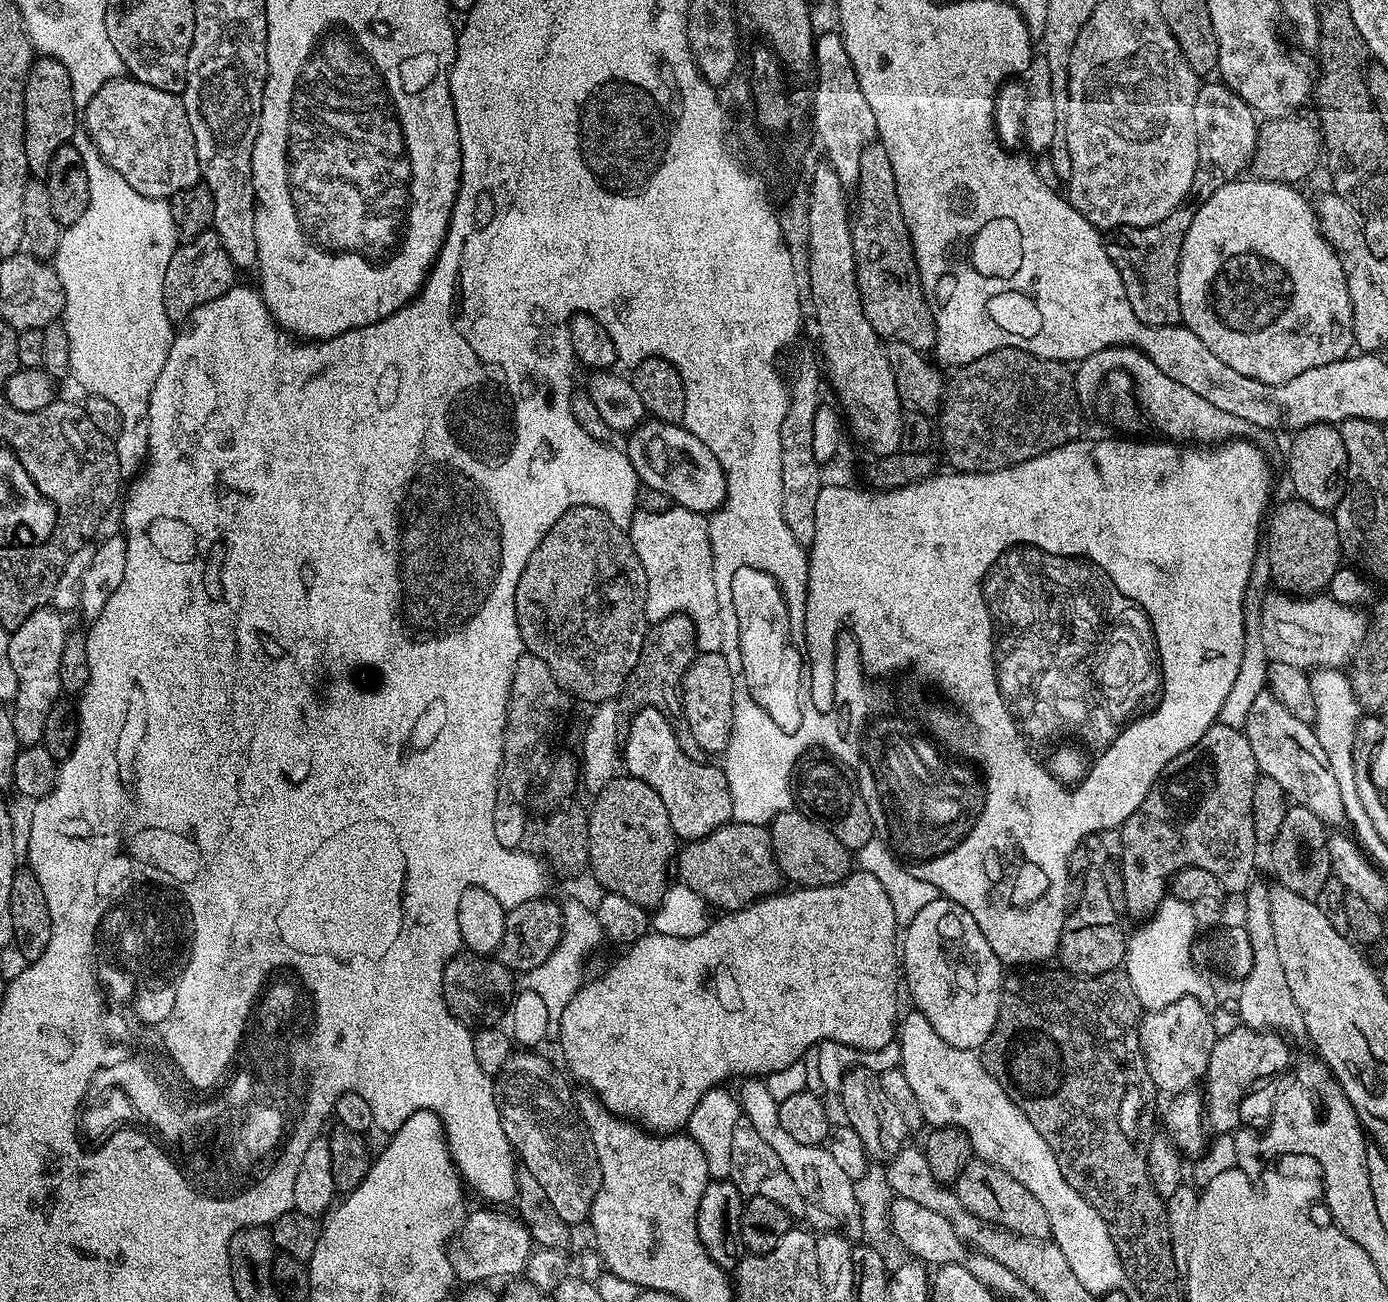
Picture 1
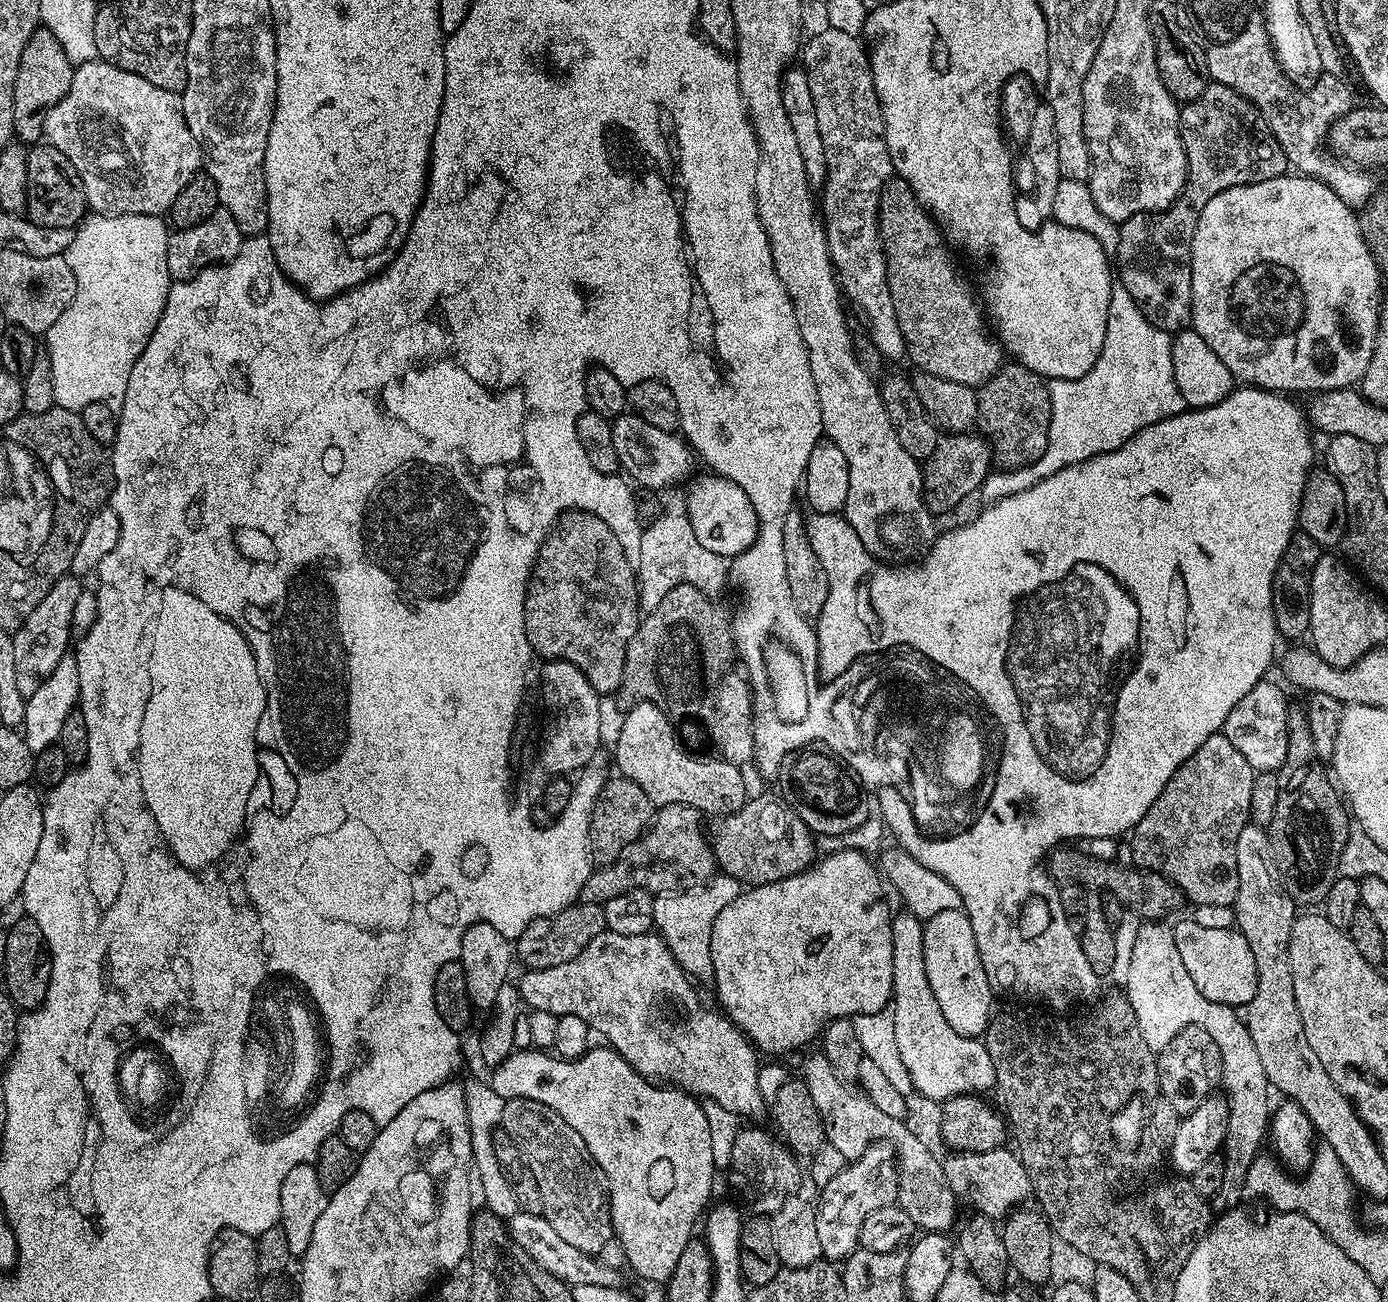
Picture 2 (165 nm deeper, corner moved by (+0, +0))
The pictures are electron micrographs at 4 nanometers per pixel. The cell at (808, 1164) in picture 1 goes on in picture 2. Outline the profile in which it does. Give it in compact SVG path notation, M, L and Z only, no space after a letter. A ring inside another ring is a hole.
M605 930L582 950L582 954L578 954L578 958L570 958L570 962L562 962L562 966L533 968L523 974L525 976L518 980L518 987L523 1003L529 1009L549 1012L557 1018L582 1018L582 1022L586 1022L595 1035L597 1032L605 1036L608 1039L605 1041L624 1056L630 1067L641 1076L661 1076L664 1079L661 1081L683 1088L697 1098L718 1102L718 1106L730 1110L737 1118L756 1116L763 1108L765 1111L766 1102L762 1098L762 1090L758 1090L758 1074L762 1064L756 1061L757 1049L727 1016L719 1011L711 1012L708 1008L696 1008L700 1000L692 989L693 981L674 958L667 941L659 935L614 934ZM667 996L674 1003L681 1004L686 1011L693 1011L685 1018L684 1024L671 1024L660 1013Z

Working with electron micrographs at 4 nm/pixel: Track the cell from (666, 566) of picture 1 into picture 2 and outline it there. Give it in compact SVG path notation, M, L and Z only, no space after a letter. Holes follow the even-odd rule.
M665 514L658 522L647 525L642 534L642 558L638 569L638 587L640 589L640 607L645 613L653 612L666 594L674 590L674 586L689 584L698 590L716 598L721 594L724 583L730 580L730 564L727 559L714 550L706 550L702 542L694 535L687 515L671 516Z

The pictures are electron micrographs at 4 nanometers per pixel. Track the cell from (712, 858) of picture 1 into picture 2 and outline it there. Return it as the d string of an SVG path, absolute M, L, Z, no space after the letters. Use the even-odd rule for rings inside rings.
M685 804L659 805L655 809L654 819L649 824L648 831L635 840L629 848L625 848L613 864L597 867L593 871L586 886L582 886L580 900L585 904L604 905L610 898L618 898L618 894L626 894L626 890L635 888L647 888L649 892L656 894L661 890L664 892L691 890L707 884L717 875L718 865L709 837L706 835L706 828L700 825L700 820L702 820L702 814L697 808L691 808Z

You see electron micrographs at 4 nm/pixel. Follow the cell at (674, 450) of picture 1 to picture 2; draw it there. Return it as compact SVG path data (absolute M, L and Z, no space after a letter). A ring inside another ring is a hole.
M707 474L700 476L688 488L688 509L686 515L694 535L706 550L714 550L714 554L725 558L735 558L742 555L756 540L758 521L754 514L754 506L734 481L727 476Z

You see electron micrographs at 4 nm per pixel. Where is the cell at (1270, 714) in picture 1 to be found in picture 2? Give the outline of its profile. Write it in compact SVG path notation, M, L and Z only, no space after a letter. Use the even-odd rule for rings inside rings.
M1261 682L1250 690L1236 703L1234 710L1226 718L1222 729L1222 735L1230 738L1230 743L1237 748L1250 762L1250 766L1256 772L1276 772L1283 766L1283 760L1287 756L1287 716L1290 701L1284 697L1284 692L1276 684Z

